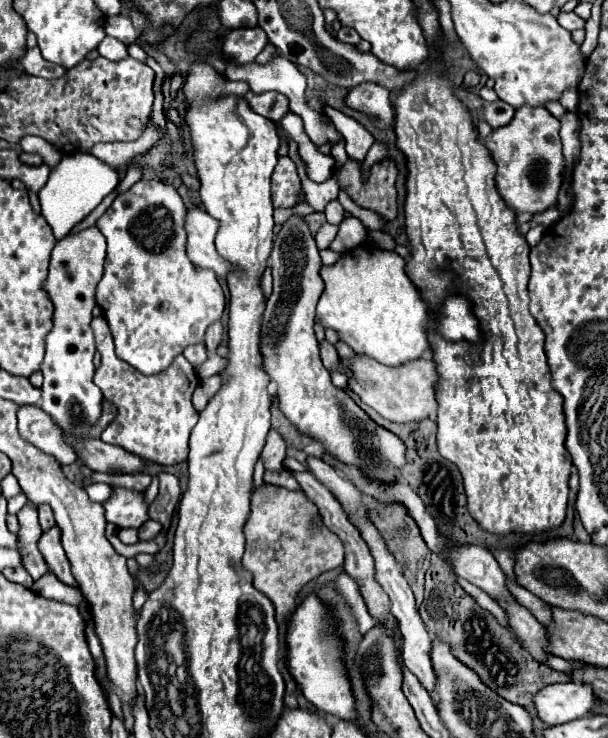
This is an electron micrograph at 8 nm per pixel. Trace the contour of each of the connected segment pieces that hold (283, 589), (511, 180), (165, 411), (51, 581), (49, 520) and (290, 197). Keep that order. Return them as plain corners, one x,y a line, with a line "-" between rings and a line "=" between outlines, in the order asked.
262,484
252,492
252,512
244,526
246,552
242,564
254,576
254,586
266,594
274,608
280,628
280,642
284,652
286,618
294,610
296,594
322,572
342,566
344,544
330,532
320,518
320,512
302,490
286,490
280,486
=
524,104
514,120
490,136
486,146
494,154
494,162
498,166
498,192
504,202
516,212
544,212
552,204
556,204
556,196
562,182
562,142
560,142
560,120
554,118
544,106
528,106
=
102,316
92,320
92,330
96,336
96,350
102,354
102,364
94,374
94,382
106,400
118,408
116,420
100,434
100,438
162,466
184,462
188,458
188,438
198,420
198,412
190,402
198,384
192,364
184,356
176,356
176,360
164,372
146,376
116,356
110,328
=
48,572
48,576
36,580
32,590
38,592
40,596
44,596
44,598
52,598
52,600
58,600
58,602
68,602
72,606
76,606
76,604
80,604
80,600
84,600
84,596
78,588
70,588
66,584
60,584
60,580
56,580
56,576
52,576
50,572
=
42,504
40,508
38,508
38,512
40,512
40,526
42,526
42,530
46,532
46,530
50,530
50,528
54,528
54,512
52,512
52,508
48,508
48,504
=
286,156
280,158
272,174
272,204
274,208
294,208
298,202
300,176
296,164

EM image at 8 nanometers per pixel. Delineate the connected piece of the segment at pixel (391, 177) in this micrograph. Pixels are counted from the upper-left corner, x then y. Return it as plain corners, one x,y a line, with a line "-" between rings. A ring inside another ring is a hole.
348,160
342,170
334,172
340,186
350,194
350,198
366,208
376,212
384,222
396,218
396,164
392,160
384,160
372,166
368,184
362,182
360,162

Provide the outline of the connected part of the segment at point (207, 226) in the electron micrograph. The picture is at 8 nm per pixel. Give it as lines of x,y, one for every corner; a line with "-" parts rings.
188,208
186,212
186,252
188,258
202,268
210,268
218,278
226,278
230,264
218,256
214,248
216,236
216,220
208,216
202,208

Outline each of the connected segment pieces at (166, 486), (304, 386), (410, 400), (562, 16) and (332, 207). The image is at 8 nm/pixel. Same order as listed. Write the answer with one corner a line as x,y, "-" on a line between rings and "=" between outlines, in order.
160,472
160,492
150,504
150,518
160,522
165,530
171,526
172,512
180,500
180,480
174,474
=
290,216
274,238
270,268
274,290
268,298
262,320
262,358
266,372
278,384
282,414
300,432
320,440
324,450
346,464
356,464
378,480
396,480
396,472
406,464
404,442
392,432
372,422
354,400
330,382
328,370
320,364
318,340
314,336
316,304
324,292
320,278
320,252
302,216
=
354,354
348,360
340,360
340,364
352,372
352,376
348,378
348,388
356,392
364,404
374,408
386,420
414,422
414,420
428,418
430,412
436,410
436,396
434,396
436,366
430,358
418,358
392,368
368,356
=
560,12
558,14
558,24
562,26
562,28
566,28
566,30
576,30
576,28
584,28
584,20
580,20
574,12
=
332,200
326,208
324,208
324,214
326,214
326,220
332,222
332,224
340,224
344,220
344,208
340,206
338,200

